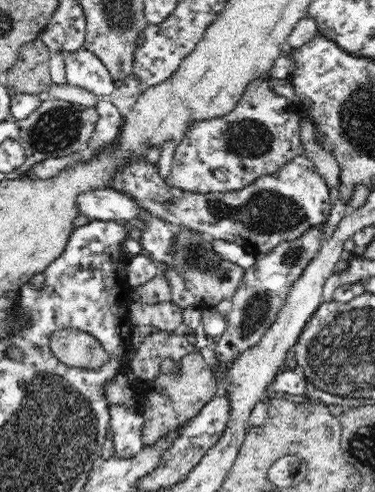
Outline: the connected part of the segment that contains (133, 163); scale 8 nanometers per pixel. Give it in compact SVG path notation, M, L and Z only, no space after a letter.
M138 155L137 158L125 158L125 166L118 167L113 178L105 184L105 188L115 189L133 197L142 209L165 220L173 228L189 228L213 239L237 243L245 249L247 254L255 256L271 252L282 242L295 240L305 231L325 223L332 207L332 204L329 203L329 188L327 188L325 179L321 177L313 162L305 155L295 156L275 174L263 174L261 178L257 178L255 182L242 187L241 190L206 195L171 186L168 180L163 180L159 175L157 165L147 161L146 155Z

